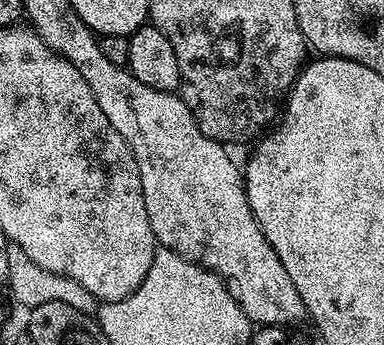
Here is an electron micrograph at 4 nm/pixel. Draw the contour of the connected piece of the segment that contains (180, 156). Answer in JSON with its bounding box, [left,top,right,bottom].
[36,17,306,327]

